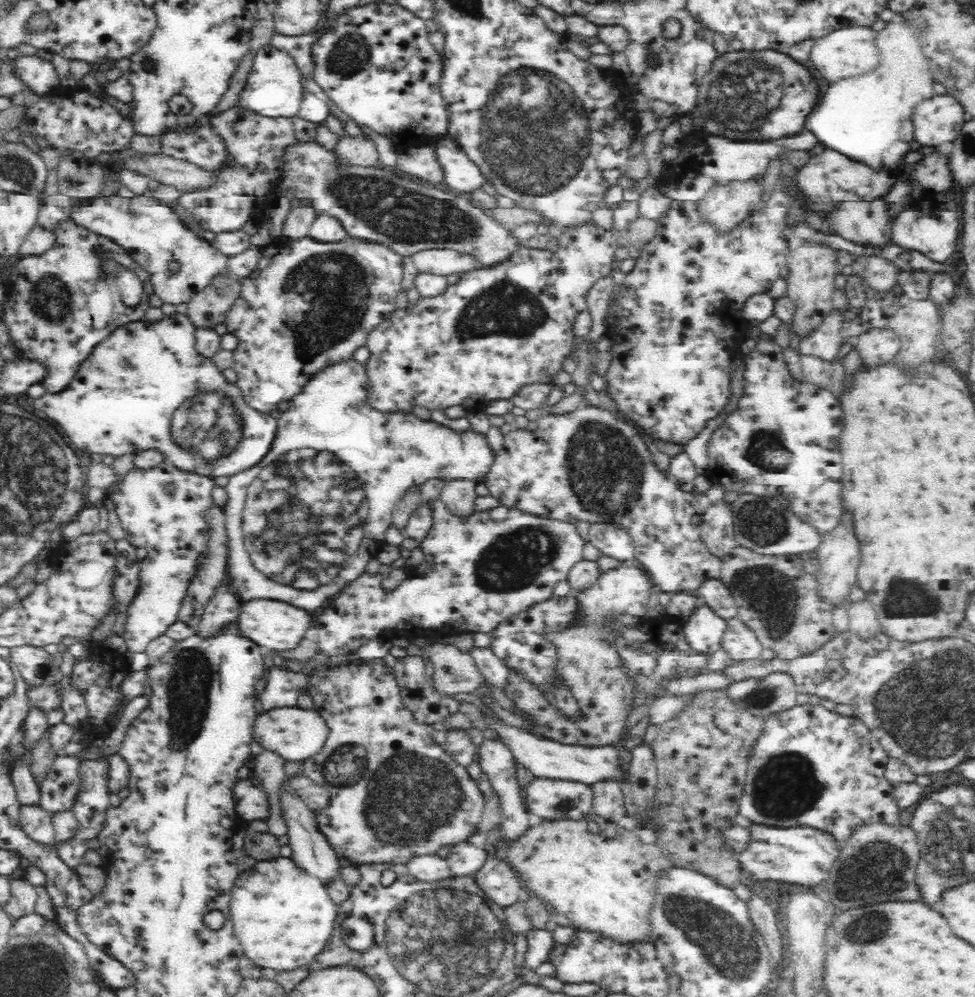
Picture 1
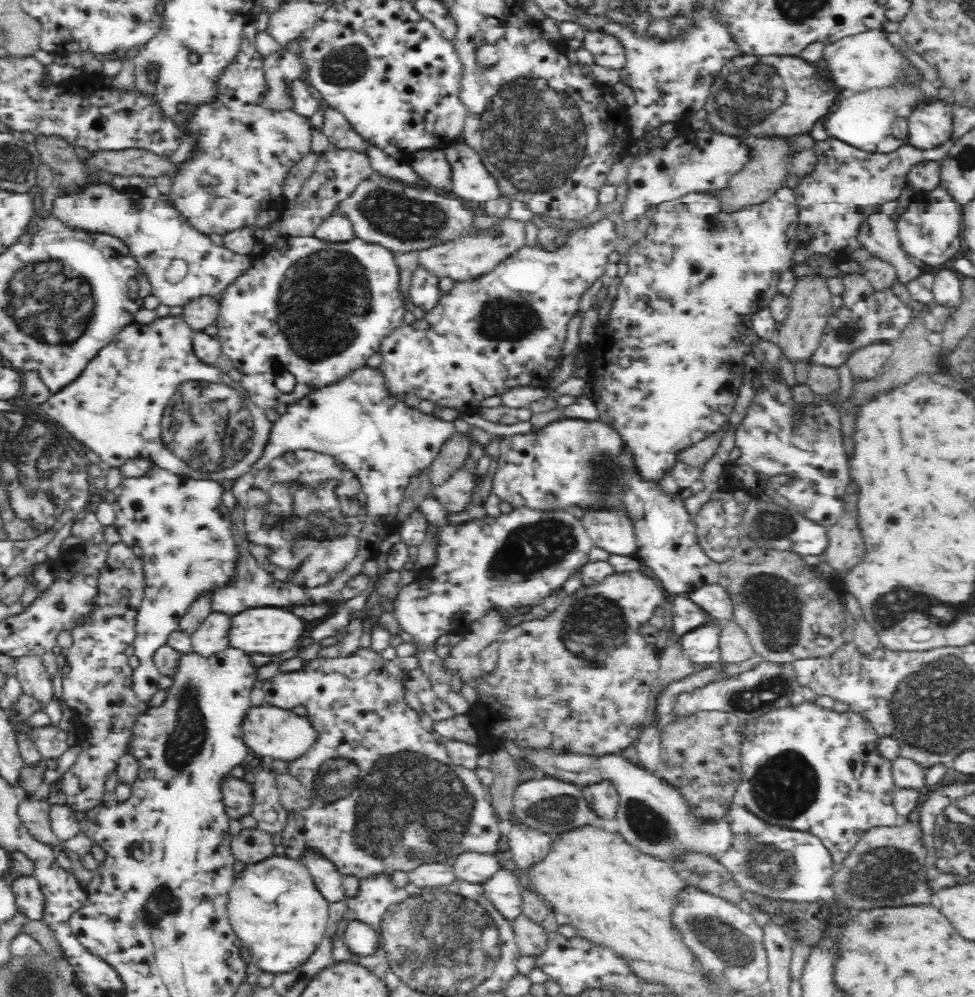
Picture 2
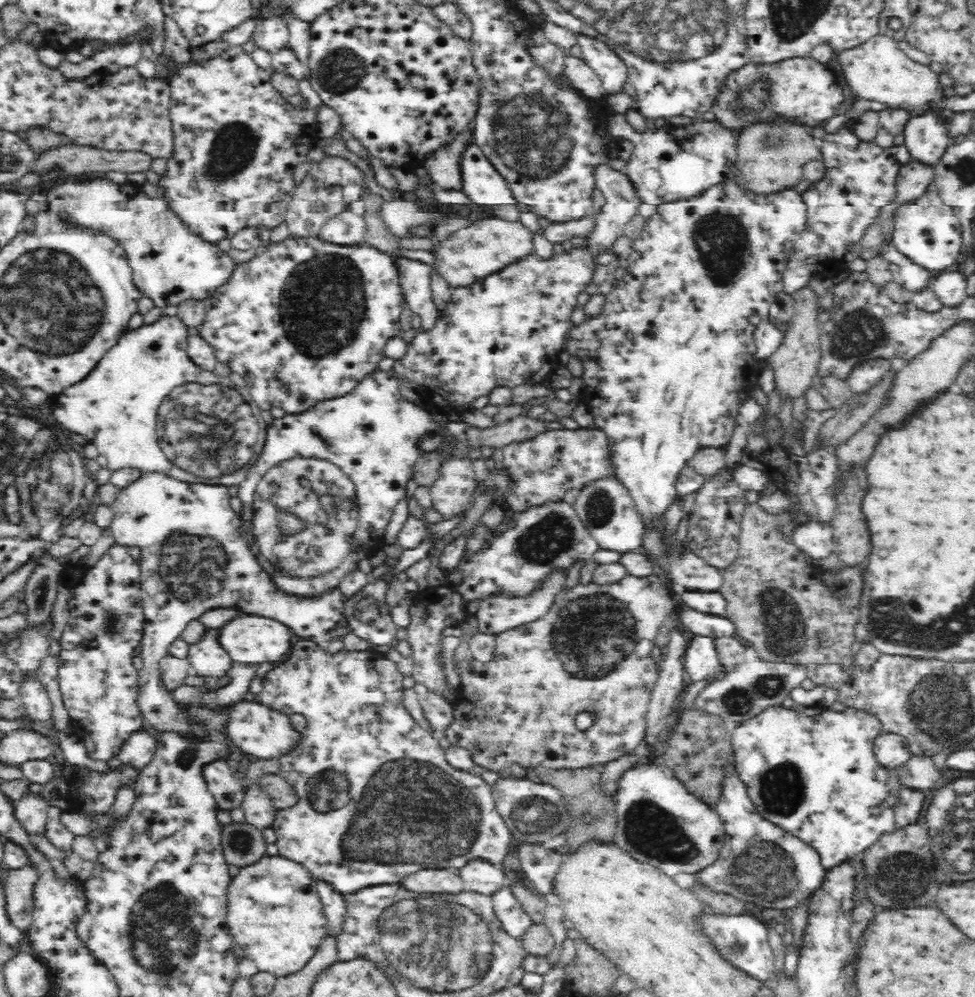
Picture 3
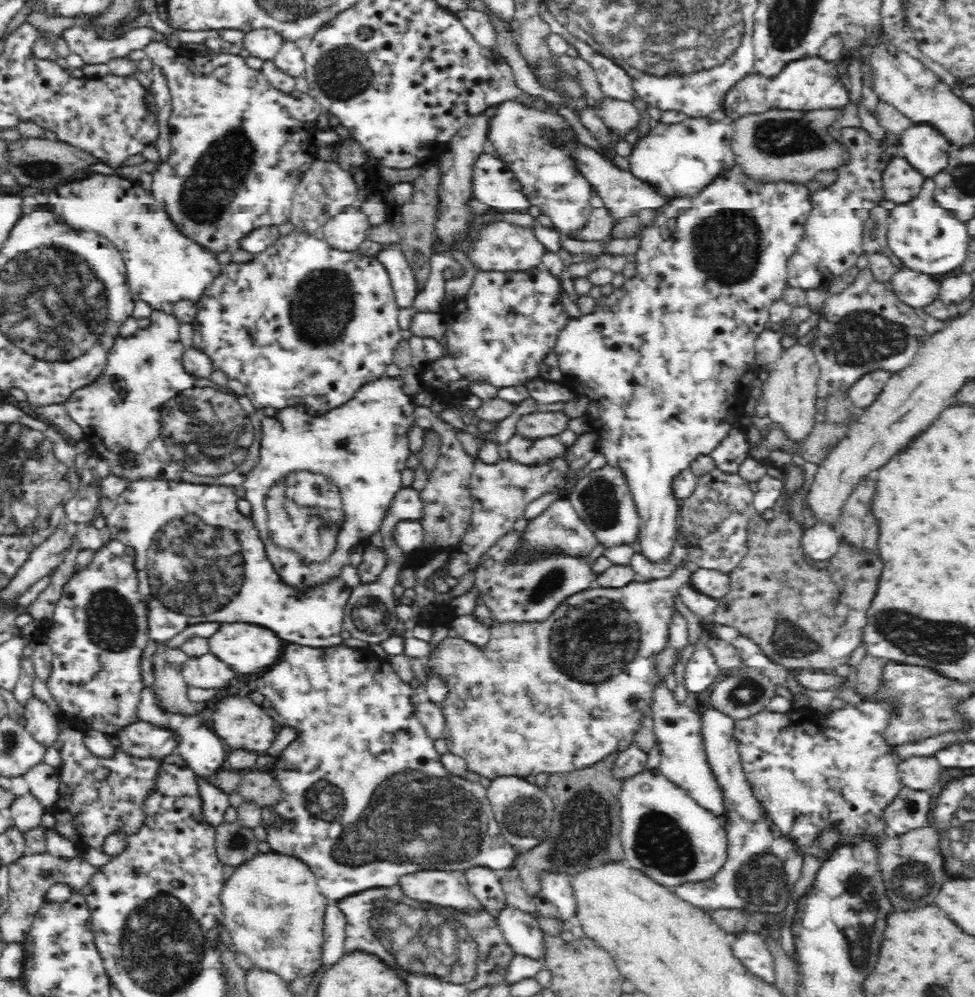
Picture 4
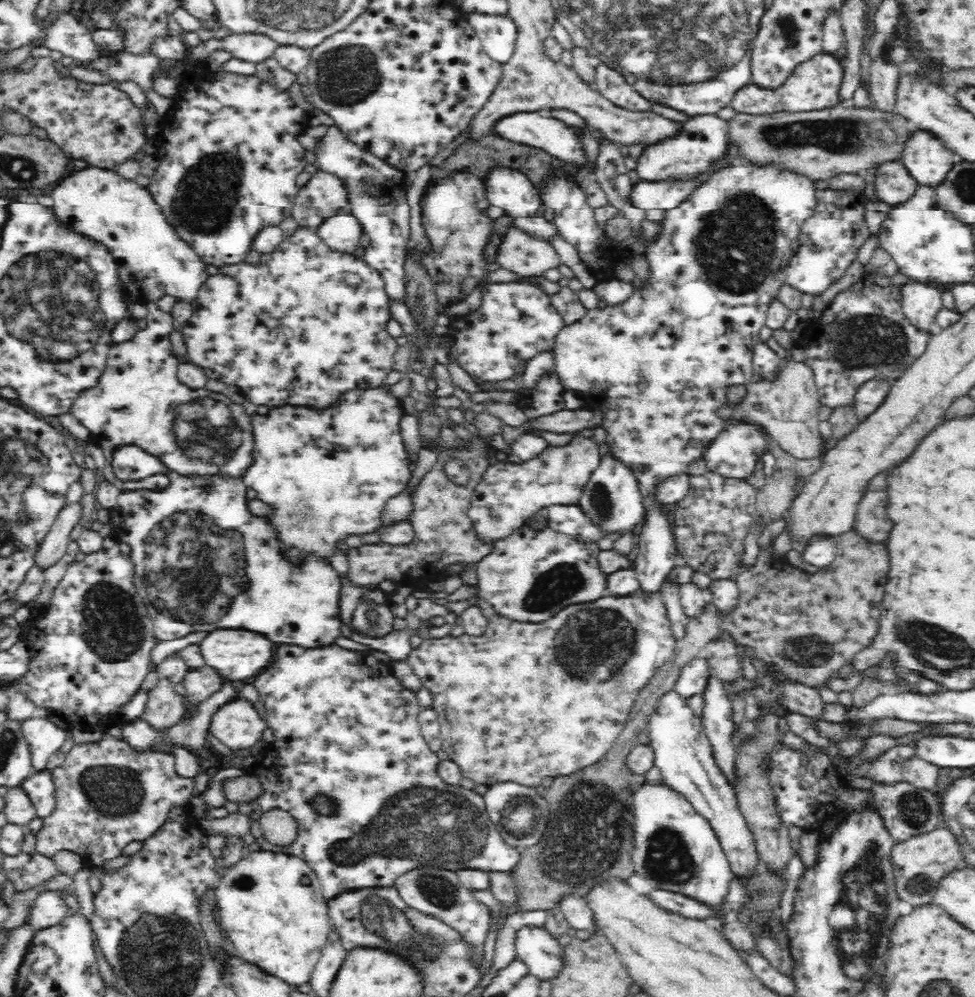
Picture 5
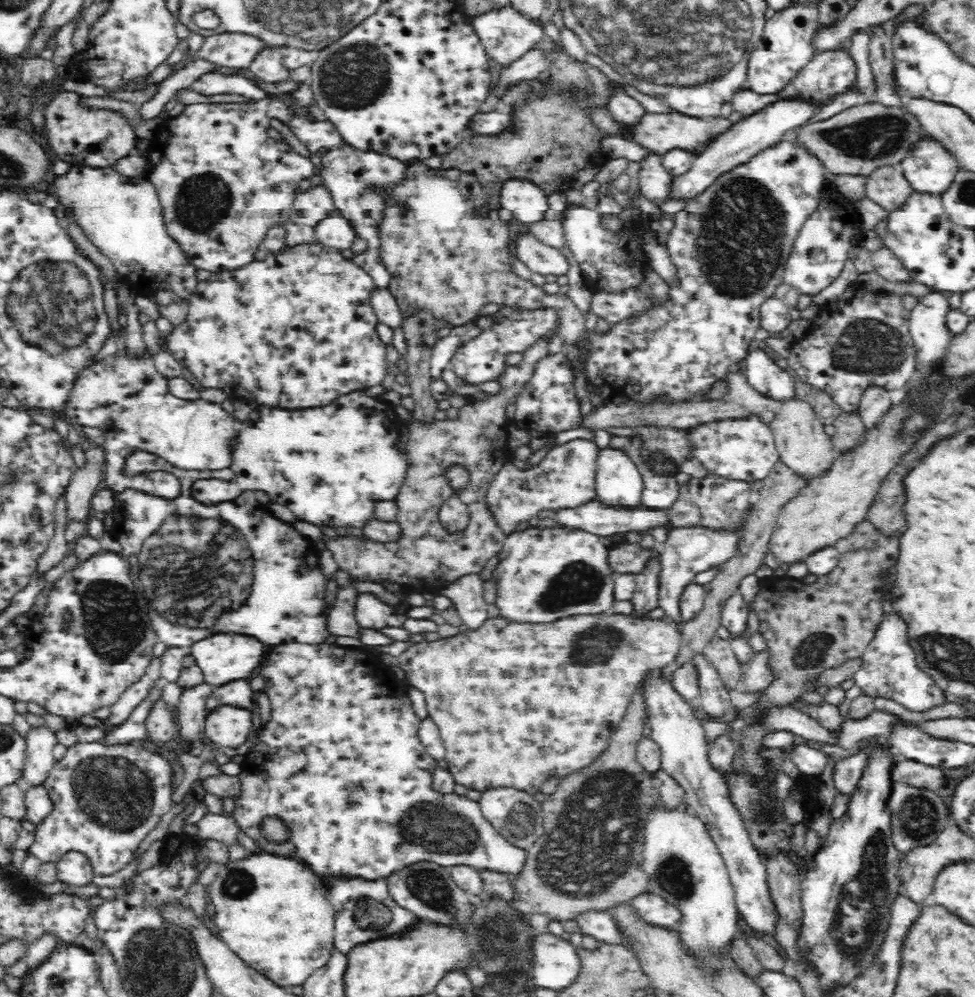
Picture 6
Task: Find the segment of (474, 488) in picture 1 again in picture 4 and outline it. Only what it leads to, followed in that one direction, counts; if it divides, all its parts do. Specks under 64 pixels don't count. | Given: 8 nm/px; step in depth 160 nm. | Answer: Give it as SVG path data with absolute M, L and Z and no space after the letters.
M424 405L414 406L414 422L422 430L431 430L440 438L440 450L436 458L436 469L430 474L426 486L419 493L424 504L424 516L420 519L424 527L424 547L448 547L456 550L471 519L469 484L474 470L475 458L468 455L458 438L456 427L448 424L437 412Z

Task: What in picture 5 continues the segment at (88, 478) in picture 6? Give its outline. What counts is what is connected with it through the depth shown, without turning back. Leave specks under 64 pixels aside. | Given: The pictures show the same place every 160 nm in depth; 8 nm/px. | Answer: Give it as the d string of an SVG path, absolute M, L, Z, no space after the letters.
M66 503L50 527L50 531L42 539L38 552L34 555L34 566L45 571L66 554L72 529L76 523L80 523L81 514L80 503Z

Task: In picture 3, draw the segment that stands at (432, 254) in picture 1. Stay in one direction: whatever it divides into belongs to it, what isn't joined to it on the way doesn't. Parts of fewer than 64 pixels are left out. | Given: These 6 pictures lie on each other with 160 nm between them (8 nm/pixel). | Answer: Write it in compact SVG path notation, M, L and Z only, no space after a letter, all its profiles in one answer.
M493 217L478 220L468 228L454 232L431 253L436 258L436 272L451 287L468 286L506 268L516 260L522 260L526 254L534 254L533 234L520 221Z

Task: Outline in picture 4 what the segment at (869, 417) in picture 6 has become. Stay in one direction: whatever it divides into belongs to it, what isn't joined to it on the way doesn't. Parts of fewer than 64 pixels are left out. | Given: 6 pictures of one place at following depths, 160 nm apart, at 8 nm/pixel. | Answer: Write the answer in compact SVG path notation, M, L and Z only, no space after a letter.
M874 370L864 373L858 380L855 380L846 393L856 408L869 407L876 400L878 393L884 388L892 373L888 370Z

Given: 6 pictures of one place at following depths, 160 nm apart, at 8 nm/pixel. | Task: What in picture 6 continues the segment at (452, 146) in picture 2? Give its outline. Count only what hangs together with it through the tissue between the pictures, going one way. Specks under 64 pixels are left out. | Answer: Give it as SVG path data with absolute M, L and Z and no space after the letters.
M510 177L502 181L499 194L499 207L512 214L512 218L532 224L544 220L549 210L546 194L531 180Z

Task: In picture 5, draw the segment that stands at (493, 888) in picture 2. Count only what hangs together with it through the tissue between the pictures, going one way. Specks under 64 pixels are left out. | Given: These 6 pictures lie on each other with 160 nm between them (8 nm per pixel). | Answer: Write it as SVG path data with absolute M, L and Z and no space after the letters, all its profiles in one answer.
M523 926L515 932L516 958L522 959L529 974L539 980L551 980L561 967L562 947L544 928Z

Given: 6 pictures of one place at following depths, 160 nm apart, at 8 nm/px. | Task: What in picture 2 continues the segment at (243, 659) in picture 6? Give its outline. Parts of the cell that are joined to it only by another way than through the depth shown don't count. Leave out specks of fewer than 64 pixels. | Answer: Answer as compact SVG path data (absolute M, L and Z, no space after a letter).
M276 606L248 608L238 612L232 620L233 624L228 636L230 645L251 654L258 652L273 658L281 658L293 652L294 646L298 646L298 642L301 642L302 632L306 628L306 622L302 620L302 617L296 616L294 612L286 608L276 608Z

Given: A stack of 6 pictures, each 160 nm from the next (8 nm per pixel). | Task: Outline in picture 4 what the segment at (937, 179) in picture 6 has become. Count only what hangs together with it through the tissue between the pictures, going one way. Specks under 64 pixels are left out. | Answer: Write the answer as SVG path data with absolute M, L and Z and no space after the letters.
M930 123L910 125L901 132L898 145L900 156L927 178L948 166L948 153L954 147L948 137Z

